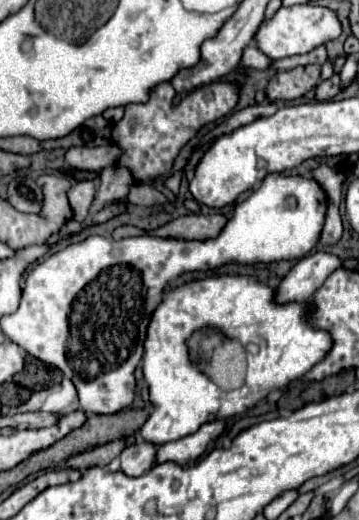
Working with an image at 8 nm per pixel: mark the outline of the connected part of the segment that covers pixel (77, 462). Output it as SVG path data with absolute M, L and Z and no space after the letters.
M117 439L113 443L105 443L101 447L95 447L93 451L85 451L81 455L73 455L67 459L67 467L87 471L91 467L105 467L109 465L121 451L125 449L125 441Z

